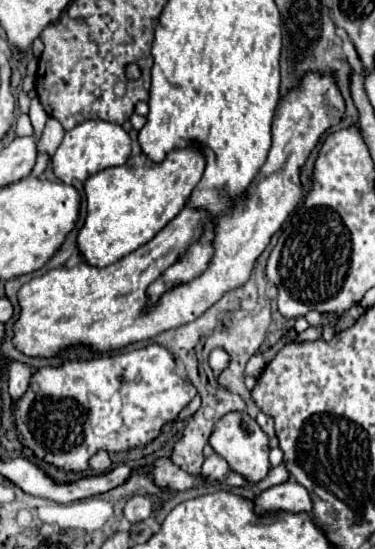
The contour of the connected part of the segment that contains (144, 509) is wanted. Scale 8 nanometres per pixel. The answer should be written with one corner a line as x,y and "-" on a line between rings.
134,495
126,507
124,507
124,517
130,523
138,523
138,521
146,521
152,513
152,501
146,495

